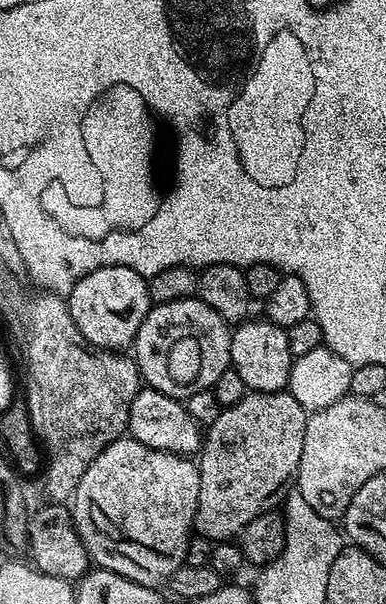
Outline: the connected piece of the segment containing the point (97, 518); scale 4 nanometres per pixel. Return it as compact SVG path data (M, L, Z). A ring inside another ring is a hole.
M123 435L86 466L72 498L74 528L97 568L154 587L157 581L170 578L187 560L186 544L190 533L192 537L199 499L198 466L189 456L150 449ZM114 529L132 544L154 553L114 553Z

